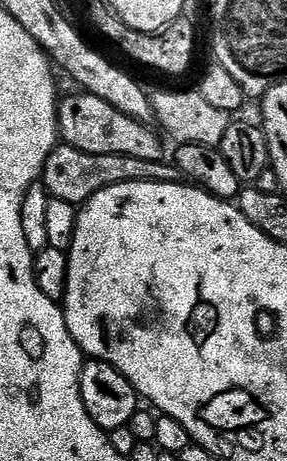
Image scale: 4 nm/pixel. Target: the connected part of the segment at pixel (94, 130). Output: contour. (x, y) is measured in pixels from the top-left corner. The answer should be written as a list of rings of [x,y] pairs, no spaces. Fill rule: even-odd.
[[[84,91],[74,97],[60,98],[57,106],[57,128],[64,144],[94,155],[127,155],[131,159],[162,160],[161,141],[148,124],[131,119],[110,103]]]

